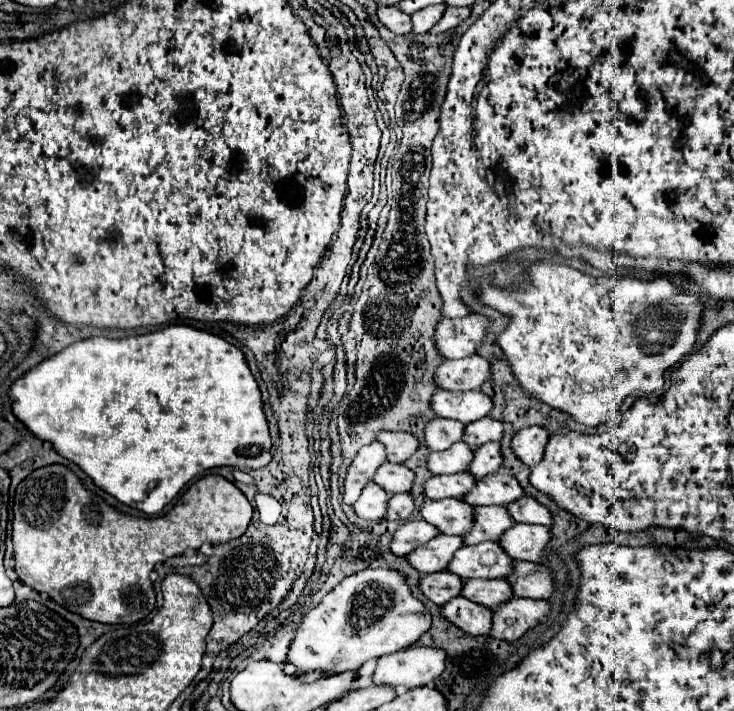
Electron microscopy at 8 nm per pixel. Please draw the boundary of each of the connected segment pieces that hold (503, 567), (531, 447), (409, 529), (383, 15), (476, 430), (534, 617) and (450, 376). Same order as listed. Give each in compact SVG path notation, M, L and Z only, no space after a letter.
M481 542L475 546L463 546L453 554L449 562L449 572L461 576L461 580L471 578L505 578L511 572L513 558L501 550L497 542Z
M531 426L531 428L519 430L519 432L513 436L513 440L511 440L511 450L513 450L513 454L515 454L523 464L533 466L533 464L541 462L547 440L549 440L547 428Z
M407 520L403 526L399 526L393 534L393 540L389 544L389 550L393 556L407 556L417 546L425 544L425 540L435 538L439 532L425 520Z
M381 6L377 10L377 18L393 34L409 34L411 32L411 16L405 16L401 10L397 10L397 6Z
M489 416L475 420L473 424L465 426L465 436L461 438L463 442L467 442L471 448L481 446L485 442L499 442L503 436L503 424L499 420L493 420Z
M511 598L493 610L493 626L487 636L497 640L517 640L549 614L545 600Z
M473 354L459 360L443 360L435 370L435 386L449 392L477 390L491 376L491 366L485 358Z

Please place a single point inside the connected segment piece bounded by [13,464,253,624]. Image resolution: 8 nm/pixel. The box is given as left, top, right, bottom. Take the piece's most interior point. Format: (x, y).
(67, 542)

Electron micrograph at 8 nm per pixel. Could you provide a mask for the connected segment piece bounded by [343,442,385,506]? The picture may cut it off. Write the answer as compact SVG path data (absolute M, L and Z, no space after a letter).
M373 442L373 444L369 444L369 446L363 446L363 448L355 454L351 466L347 468L345 482L343 482L343 488L345 488L345 492L343 492L343 502L345 502L345 504L351 506L351 504L359 498L361 490L369 484L369 480L371 480L373 474L375 474L375 470L377 470L383 462L385 462L385 448L383 448L379 442Z

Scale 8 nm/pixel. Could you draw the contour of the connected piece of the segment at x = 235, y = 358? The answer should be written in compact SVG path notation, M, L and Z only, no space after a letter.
M171 324L163 330L141 334L141 336L129 336L123 340L93 336L93 338L75 342L75 344L63 348L61 352L53 354L51 358L45 358L35 368L31 368L21 378L17 378L9 388L9 398L11 398L11 410L13 410L15 418L19 422L23 422L25 428L35 438L49 442L57 454L75 462L93 480L95 486L99 486L101 490L105 490L107 494L117 498L121 504L137 508L145 514L159 514L189 480L193 480L195 476L203 474L209 468L217 468L217 466L263 468L271 462L271 436L267 430L265 414L261 410L261 392L245 362L243 352L211 332L195 330L185 324Z

